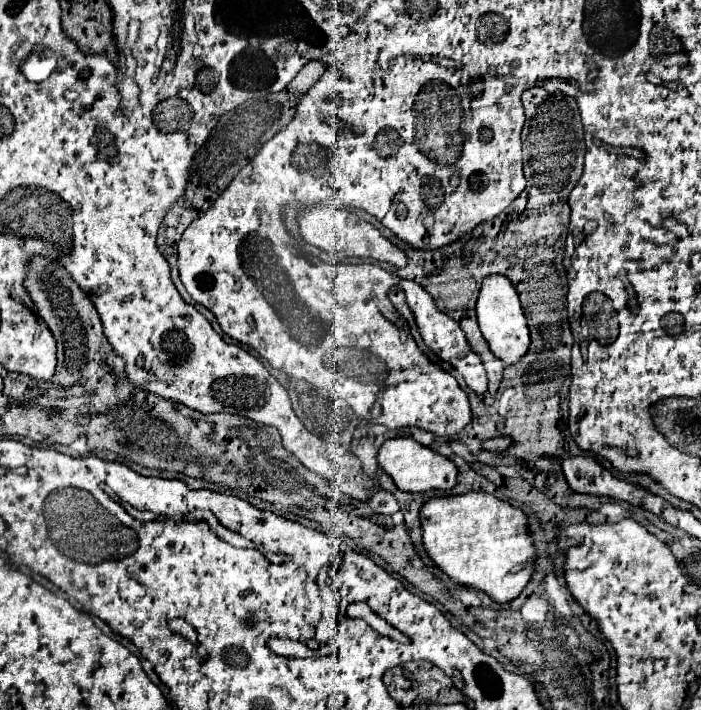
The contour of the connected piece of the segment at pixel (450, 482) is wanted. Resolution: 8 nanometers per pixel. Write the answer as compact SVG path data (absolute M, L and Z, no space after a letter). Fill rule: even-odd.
M390 438L380 446L378 452L378 466L394 480L400 490L408 492L426 492L432 488L450 490L456 484L456 466L446 458L430 448L414 442L412 438Z

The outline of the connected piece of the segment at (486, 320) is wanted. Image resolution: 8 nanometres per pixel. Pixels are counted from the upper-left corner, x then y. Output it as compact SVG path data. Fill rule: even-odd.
M494 274L482 280L478 302L476 302L476 316L478 316L478 326L482 330L482 336L490 344L490 350L494 352L496 358L500 358L504 364L514 364L526 354L530 344L526 316L522 312L514 284L506 276Z

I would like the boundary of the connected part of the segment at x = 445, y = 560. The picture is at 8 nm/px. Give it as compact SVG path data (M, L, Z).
M466 492L460 496L430 498L420 508L420 526L422 526L422 544L430 560L452 582L480 590L488 594L494 602L504 604L516 598L532 576L534 546L532 546L532 538L526 532L526 516L522 510L510 506L508 502L502 502L484 492Z

